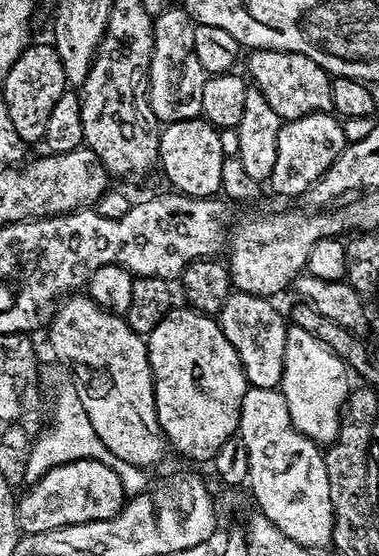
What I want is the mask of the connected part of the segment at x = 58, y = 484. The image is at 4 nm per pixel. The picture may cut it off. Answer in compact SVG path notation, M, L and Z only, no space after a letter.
M91 459L88 461L76 461L53 466L50 471L42 476L39 481L29 486L26 494L19 496L16 501L16 515L18 527L22 533L35 533L36 531L52 531L56 527L75 525L76 523L88 523L89 521L103 521L112 519L120 512L124 504L122 497L122 481L118 473L110 465L105 465L105 460Z

